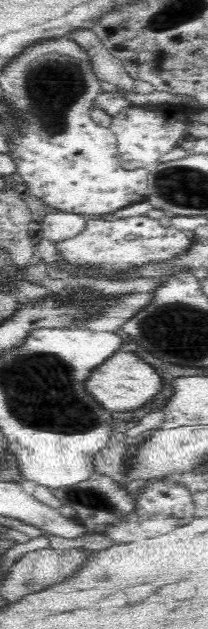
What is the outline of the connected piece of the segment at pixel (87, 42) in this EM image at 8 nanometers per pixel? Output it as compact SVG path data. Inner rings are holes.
M81 29L71 34L70 38L87 51L94 75L99 80L114 84L125 93L136 92L135 78L129 76L124 63L103 46L94 30Z

